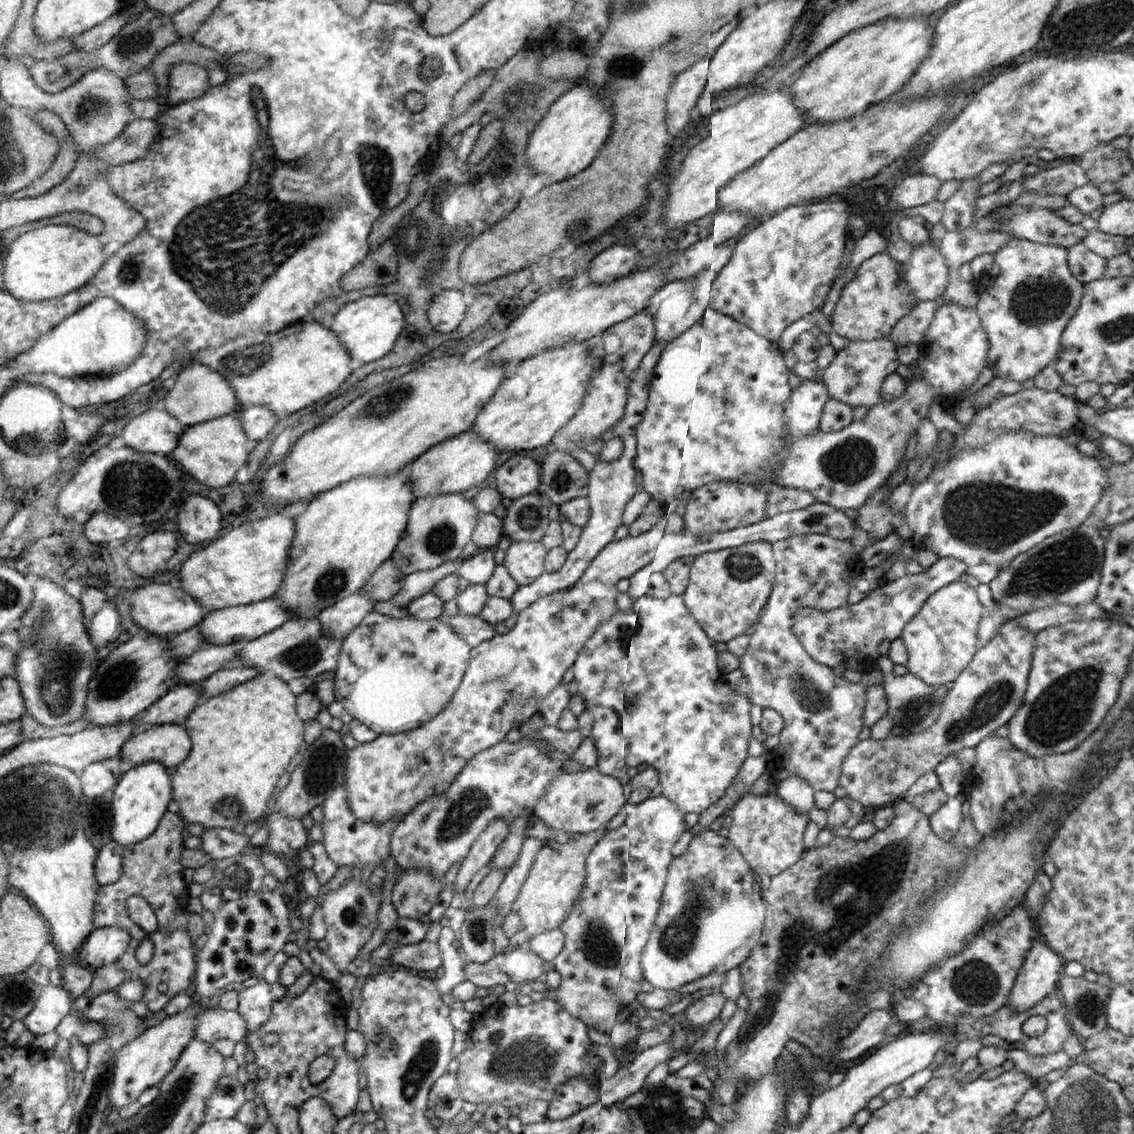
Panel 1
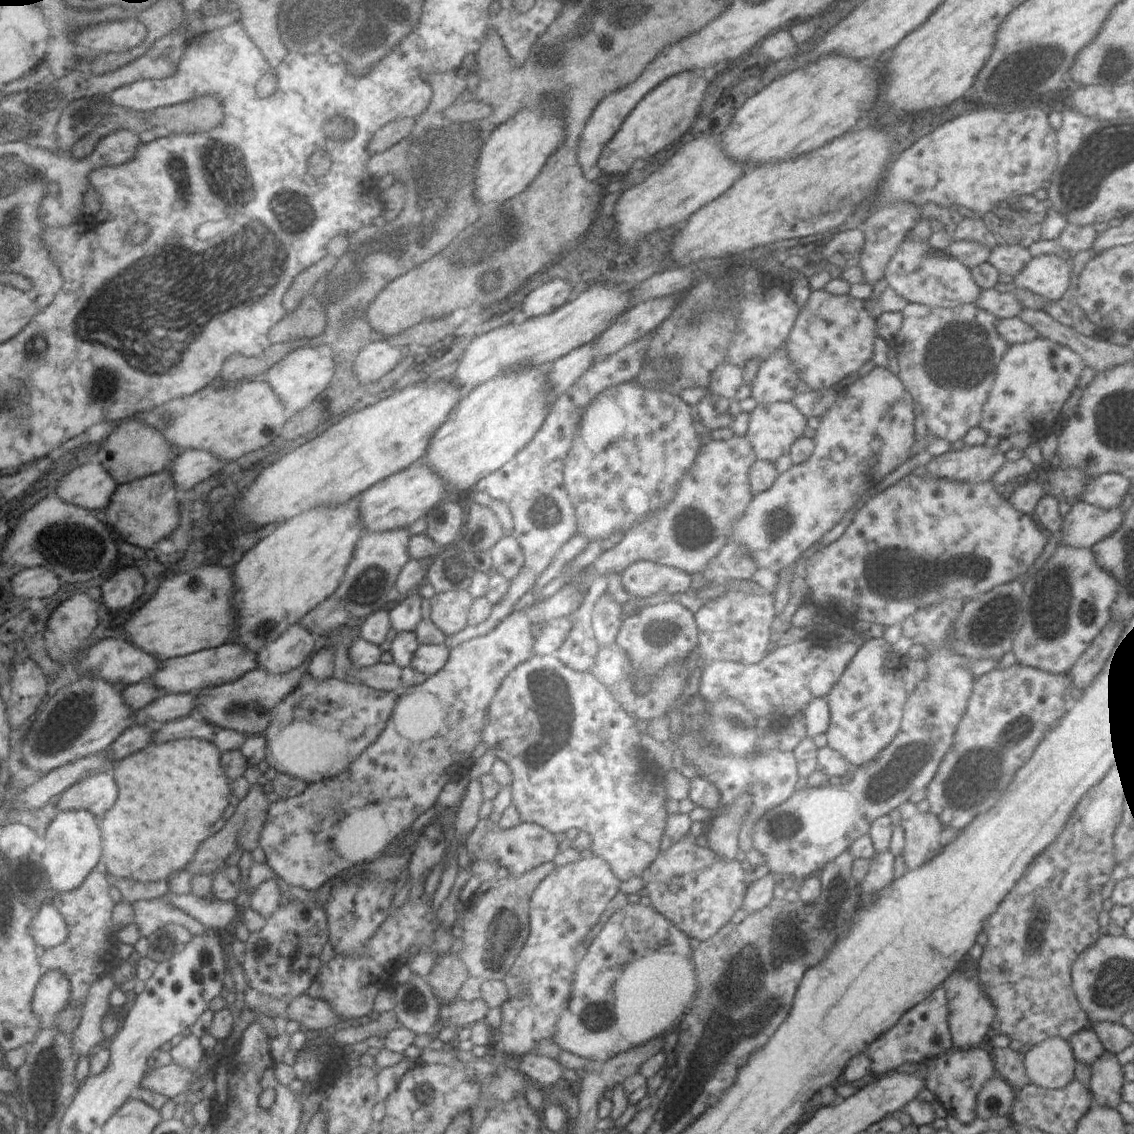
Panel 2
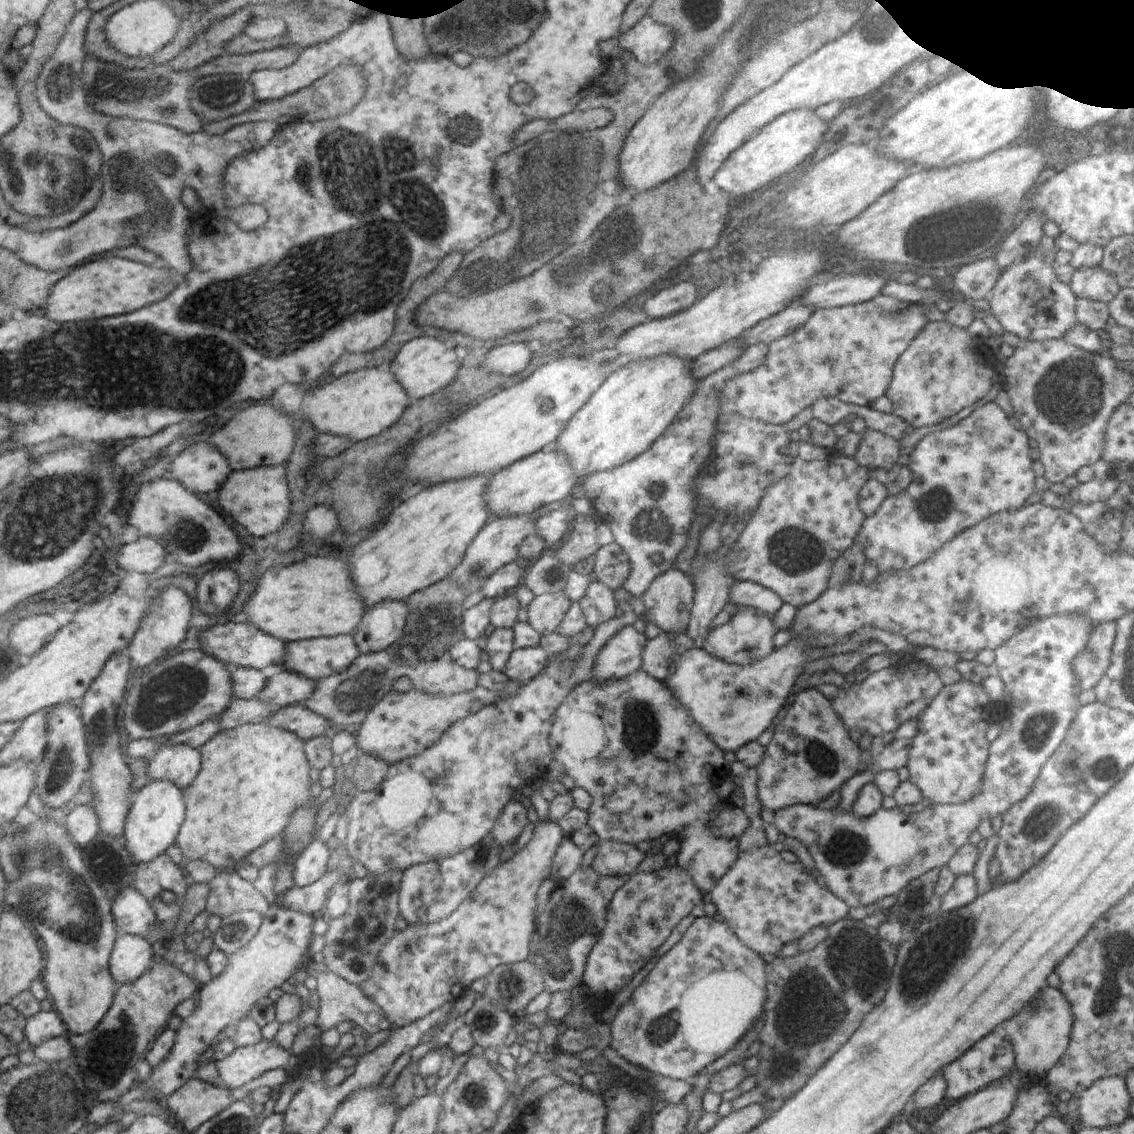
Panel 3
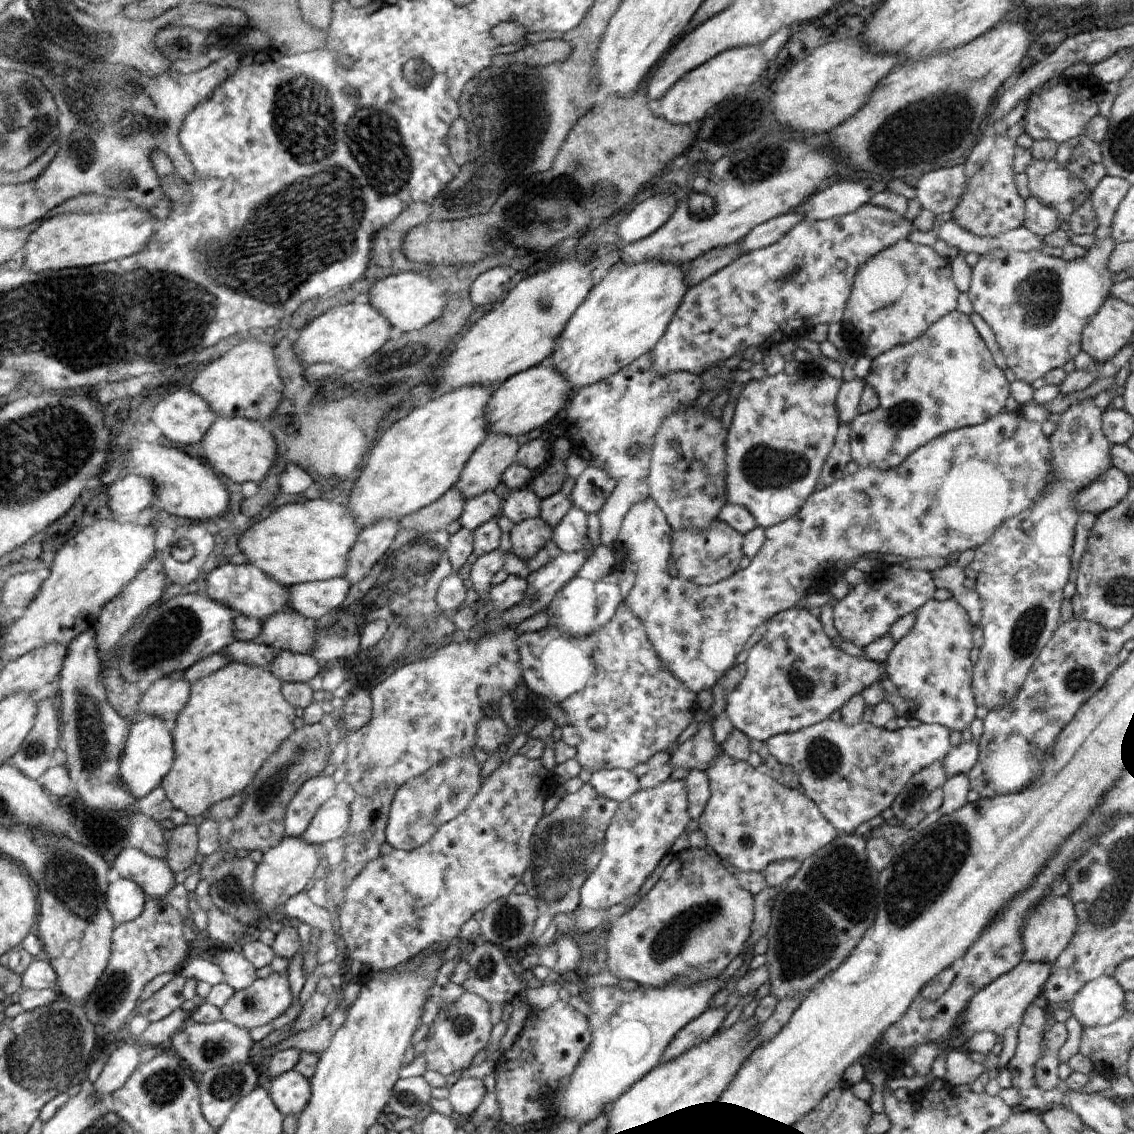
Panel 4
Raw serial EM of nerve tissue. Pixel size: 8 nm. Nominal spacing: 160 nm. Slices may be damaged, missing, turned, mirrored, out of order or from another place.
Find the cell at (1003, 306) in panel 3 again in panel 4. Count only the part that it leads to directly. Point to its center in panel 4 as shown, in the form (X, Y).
(991, 206)

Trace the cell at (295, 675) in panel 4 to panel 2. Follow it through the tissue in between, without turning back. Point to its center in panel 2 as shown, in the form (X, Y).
(189, 726)

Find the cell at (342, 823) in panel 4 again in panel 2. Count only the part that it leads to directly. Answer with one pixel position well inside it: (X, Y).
(218, 916)

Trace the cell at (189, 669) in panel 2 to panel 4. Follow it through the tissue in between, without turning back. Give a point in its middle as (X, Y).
(315, 600)

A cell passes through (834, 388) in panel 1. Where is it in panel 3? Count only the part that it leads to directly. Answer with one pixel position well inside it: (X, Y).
(877, 450)

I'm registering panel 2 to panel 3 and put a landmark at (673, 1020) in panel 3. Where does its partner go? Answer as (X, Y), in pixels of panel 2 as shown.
(604, 1005)

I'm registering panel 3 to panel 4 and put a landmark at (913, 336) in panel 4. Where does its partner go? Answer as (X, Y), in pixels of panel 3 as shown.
(944, 422)

